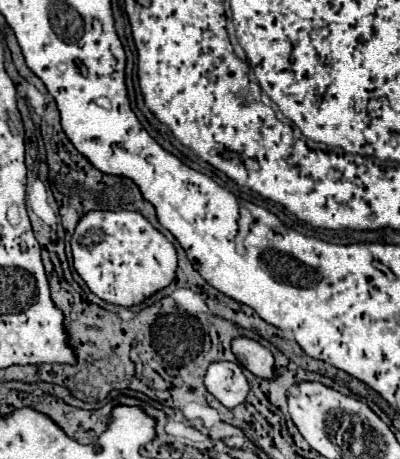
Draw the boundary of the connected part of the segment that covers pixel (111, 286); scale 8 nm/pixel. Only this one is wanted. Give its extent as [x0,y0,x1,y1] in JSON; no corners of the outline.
[72,212,176,306]

